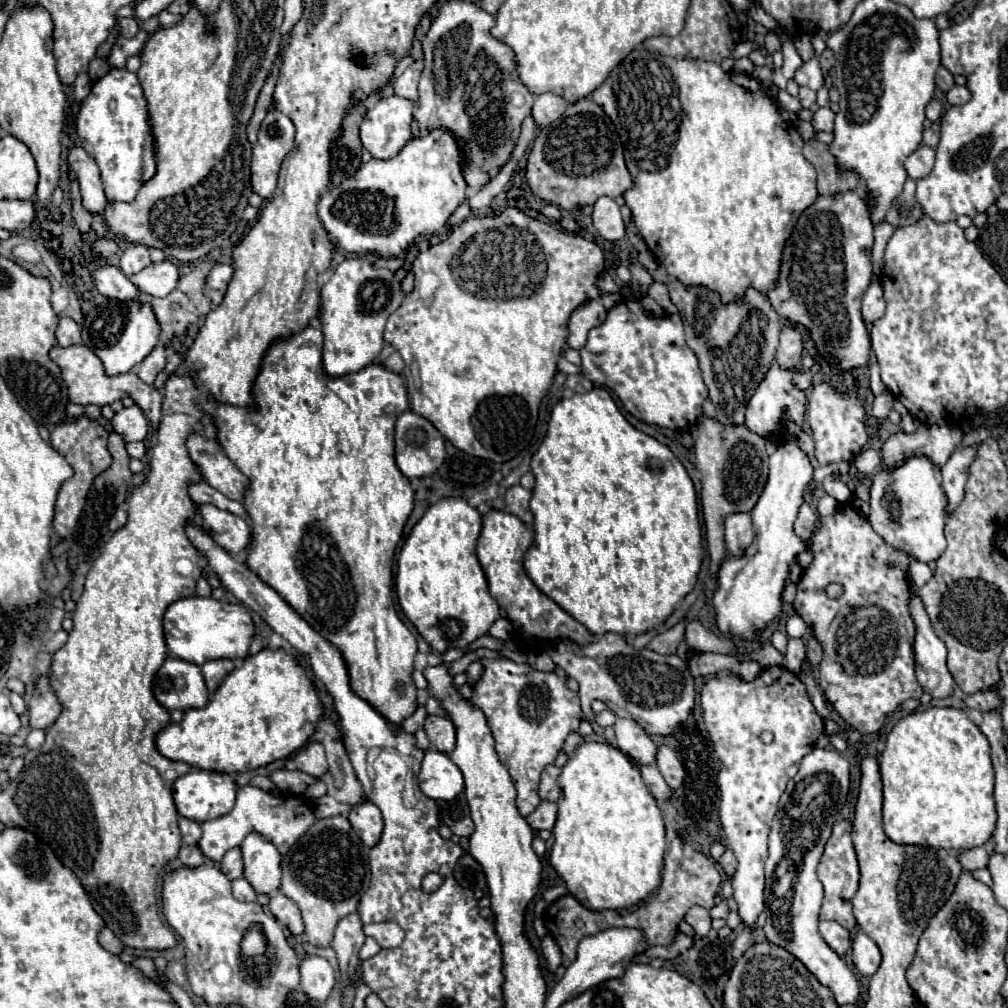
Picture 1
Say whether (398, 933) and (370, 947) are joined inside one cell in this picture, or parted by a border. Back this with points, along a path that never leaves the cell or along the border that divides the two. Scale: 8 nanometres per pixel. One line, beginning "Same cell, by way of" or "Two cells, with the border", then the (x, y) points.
Two cells, with the border (367, 937), (374, 938), (374, 940), (376, 940), (376, 942), (378, 942), (378, 944), (381, 946), (381, 949)

